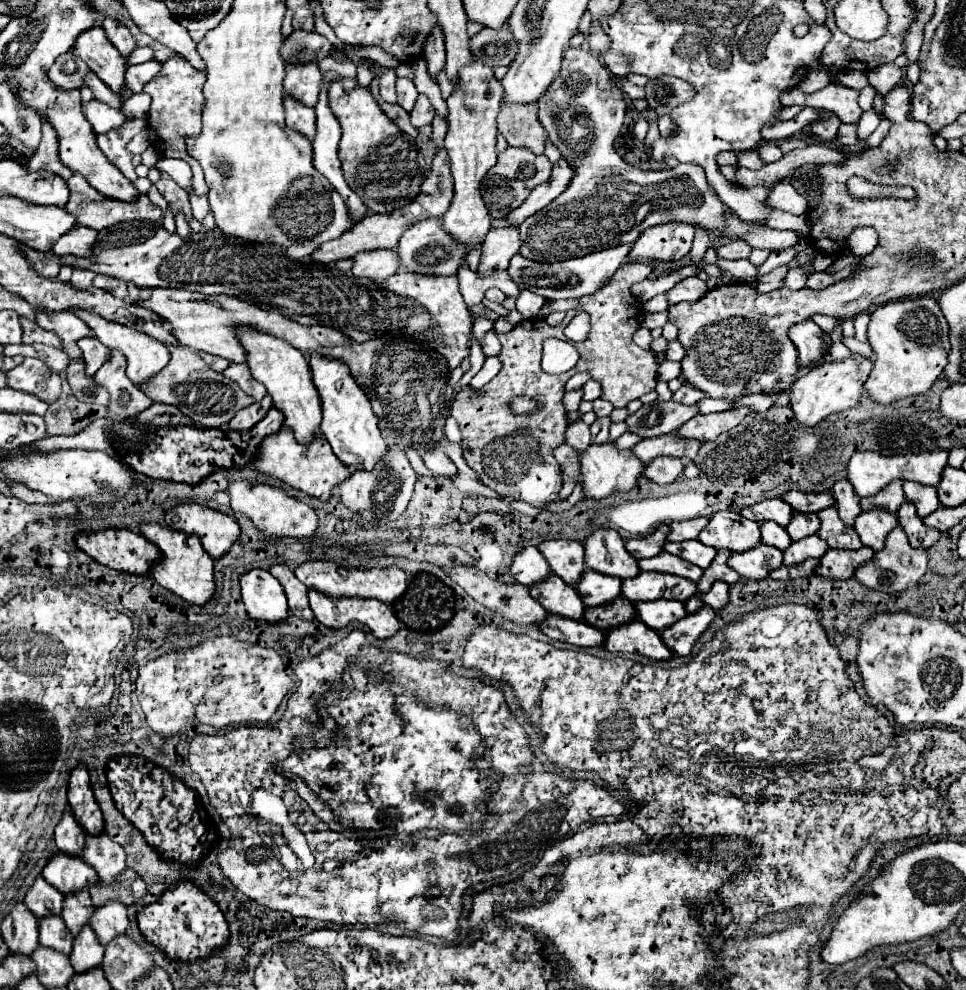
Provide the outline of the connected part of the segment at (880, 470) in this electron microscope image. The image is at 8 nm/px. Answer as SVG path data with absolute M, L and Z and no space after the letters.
M863 451L863 453L855 453L849 459L847 479L849 479L849 483L853 483L853 489L859 497L871 497L895 479L915 481L921 485L935 487L935 485L939 485L939 479L941 479L941 473L945 467L947 467L947 451L931 451L931 453L919 453L919 455L909 453L909 455L895 455L895 457L885 457L881 453Z

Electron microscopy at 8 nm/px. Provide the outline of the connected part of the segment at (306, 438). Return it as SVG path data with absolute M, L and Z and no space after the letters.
M239 329L237 331L245 351L247 351L247 365L253 373L253 377L265 385L267 393L273 399L273 405L279 407L279 411L283 413L285 421L283 421L283 429L293 431L297 443L311 443L317 435L319 423L323 421L321 415L321 399L317 393L317 387L313 383L313 375L311 375L311 367L307 357L297 351L295 347L291 347L287 341L259 333L259 331L249 331L249 329Z

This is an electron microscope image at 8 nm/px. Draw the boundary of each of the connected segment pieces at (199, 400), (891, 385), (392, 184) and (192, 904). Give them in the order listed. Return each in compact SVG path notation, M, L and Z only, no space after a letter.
M171 345L171 361L169 365L153 377L149 383L143 385L143 391L159 403L175 405L183 415L191 417L191 421L199 427L221 427L227 423L237 411L243 407L249 407L253 399L245 395L237 383L225 379L225 375L213 371L199 355L197 351L183 347L183 345Z
M915 297L877 307L871 313L867 339L875 353L875 367L865 381L867 395L877 405L923 395L941 375L949 353L949 327L933 297Z
M333 81L327 95L329 107L343 129L339 159L349 187L373 213L391 213L411 203L419 195L419 187L425 179L425 159L417 145L387 119L369 89L355 87L351 93L345 93L341 81Z
M179 881L179 885L169 887L157 903L139 911L137 921L141 935L151 945L155 945L167 959L183 959L183 963L195 963L215 955L225 949L231 935L217 903L187 881Z

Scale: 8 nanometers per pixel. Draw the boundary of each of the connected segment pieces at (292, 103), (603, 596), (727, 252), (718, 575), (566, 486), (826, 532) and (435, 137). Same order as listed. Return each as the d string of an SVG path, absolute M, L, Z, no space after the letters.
M287 95L283 97L285 105L285 115L287 115L287 127L301 133L305 139L313 141L315 137L315 111L311 107L301 105L295 99L289 99Z
M587 569L577 585L577 591L587 607L599 607L603 603L611 603L621 595L621 579L599 575L597 571Z
M733 239L727 245L717 249L719 257L723 257L723 259L749 259L751 251L753 251L753 247L749 243L745 243L743 239Z
M723 549L723 551L717 551L717 557L713 559L713 563L703 571L703 577L701 581L697 583L699 587L699 593L707 593L711 589L711 583L715 581L725 581L727 585L733 585L739 581L739 575L735 575L735 571L731 571L731 567L727 565L731 557L731 551Z
M563 443L555 449L553 455L559 461L561 473L563 473L563 487L557 495L557 499L567 499L579 481L579 453L571 445Z
M835 507L819 511L817 515L821 519L819 537L831 549L859 549L859 547L863 547L863 543L861 543L859 535L855 533L855 529L843 525L843 521L839 519L839 513L837 513Z
M435 117L433 119L433 135L431 135L431 141L435 143L437 151L443 147L443 139L445 139L445 133L447 133L447 121L443 121L441 117Z

